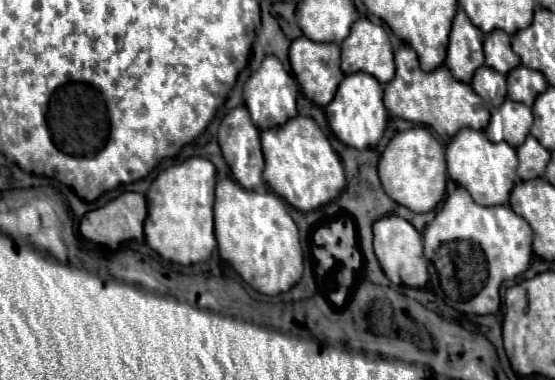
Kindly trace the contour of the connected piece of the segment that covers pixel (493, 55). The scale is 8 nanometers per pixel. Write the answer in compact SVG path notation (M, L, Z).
M491 31L485 35L485 65L493 67L501 75L507 75L513 67L519 65L519 57L511 49L511 37L503 31Z

